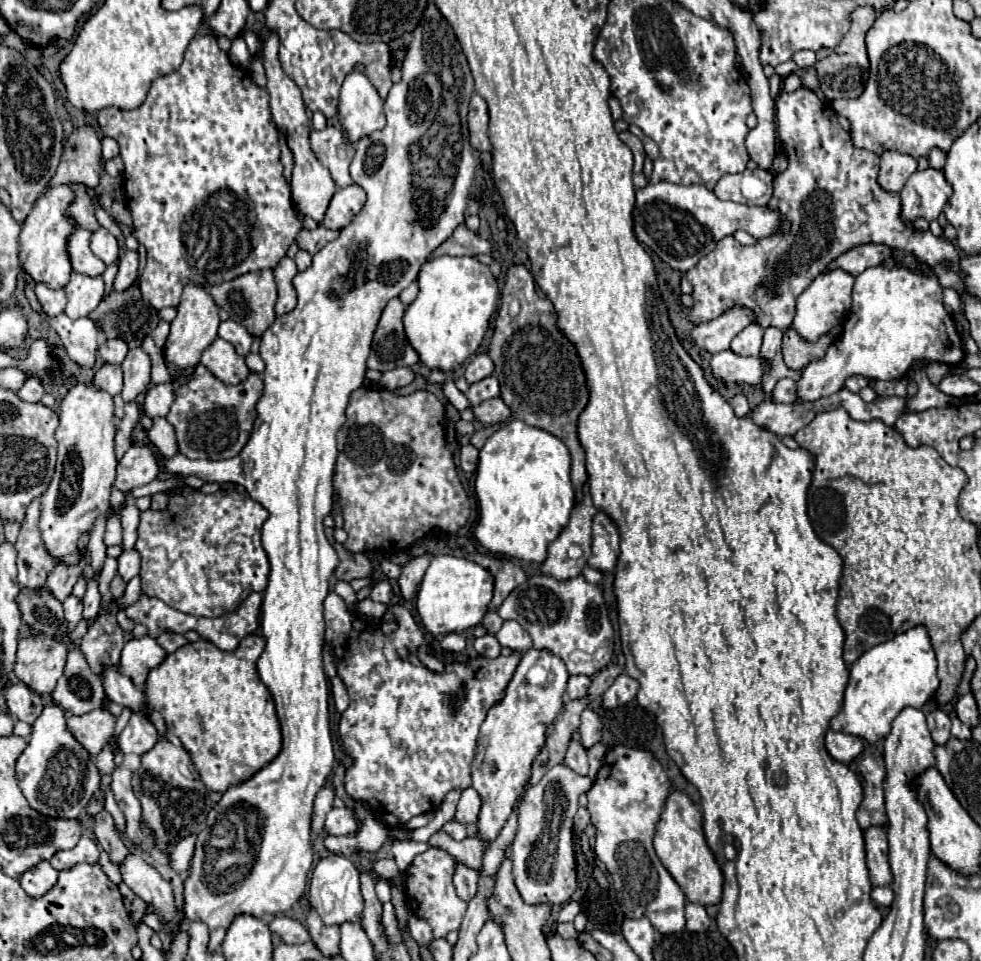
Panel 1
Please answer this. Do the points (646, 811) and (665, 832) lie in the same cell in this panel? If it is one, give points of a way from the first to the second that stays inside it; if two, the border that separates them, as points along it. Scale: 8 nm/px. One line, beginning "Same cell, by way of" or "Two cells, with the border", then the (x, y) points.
Two cells, with the border (673, 788), (665, 800), (663, 811), (659, 816), (658, 823), (656, 823), (653, 844), (659, 860), (671, 873), (673, 880), (682, 888), (687, 902)

